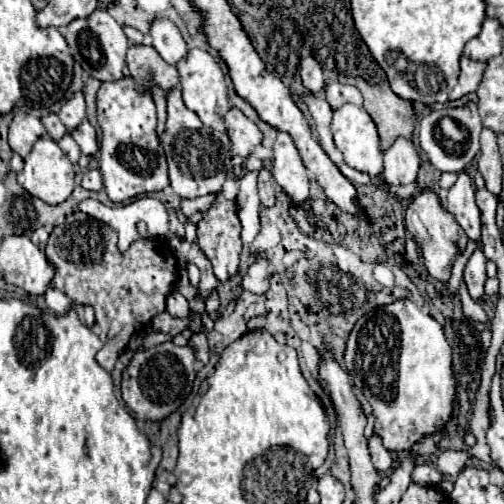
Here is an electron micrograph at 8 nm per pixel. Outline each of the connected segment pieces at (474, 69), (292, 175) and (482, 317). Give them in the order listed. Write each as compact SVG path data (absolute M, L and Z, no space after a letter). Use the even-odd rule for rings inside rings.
M461 56L461 74L459 74L459 82L457 86L451 90L449 94L449 100L457 100L457 98L463 98L471 92L477 90L479 82L481 82L481 74L485 72L485 62L477 62L477 60L471 60L471 58L465 58Z
M279 132L275 140L273 178L293 202L305 202L309 198L309 178L289 134Z
M461 282L459 294L461 294L461 302L463 302L463 314L465 314L467 318L473 318L473 320L477 320L477 322L487 324L487 314L485 314L485 310L483 310L477 302L473 302L473 298L471 298L469 292L467 292L465 282Z

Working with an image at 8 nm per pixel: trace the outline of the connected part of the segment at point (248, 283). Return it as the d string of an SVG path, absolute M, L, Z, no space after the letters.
M255 260L243 274L243 290L253 294L263 294L269 290L269 264L267 260Z

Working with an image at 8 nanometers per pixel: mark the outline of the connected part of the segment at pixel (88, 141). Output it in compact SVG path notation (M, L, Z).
M83 120L81 126L71 132L73 140L79 144L81 152L87 154L87 156L93 156L97 150L99 150L99 144L97 144L97 134L95 134L95 128L89 124L89 120Z

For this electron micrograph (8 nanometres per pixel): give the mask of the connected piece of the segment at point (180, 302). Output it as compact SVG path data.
M175 290L167 296L167 312L175 318L185 318L185 316L189 316L189 302L185 300L183 294L179 294Z

